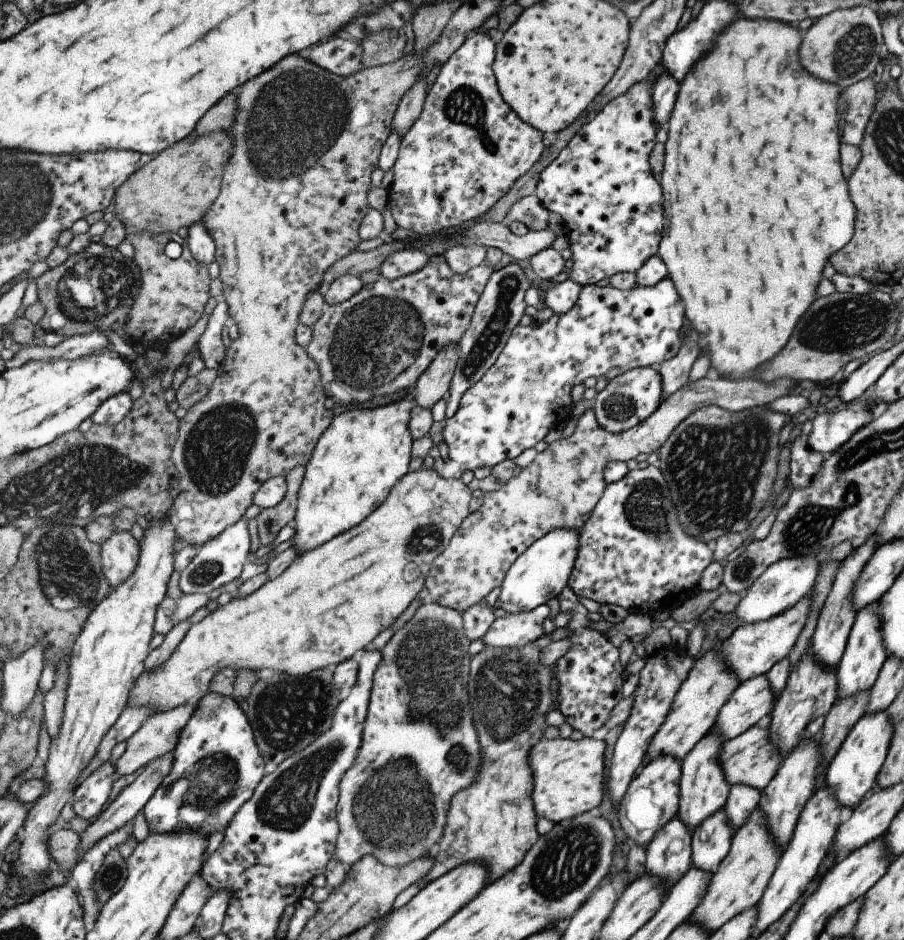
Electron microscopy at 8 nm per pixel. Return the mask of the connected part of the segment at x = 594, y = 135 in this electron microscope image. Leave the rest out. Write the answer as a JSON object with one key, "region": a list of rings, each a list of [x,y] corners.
{"region":[[[645,77],[643,80],[632,84],[623,94],[610,100],[600,111],[581,125],[577,132],[574,132],[573,138],[557,153],[557,156],[545,165],[540,172],[537,184],[534,188],[535,196],[541,201],[541,204],[548,212],[555,212],[561,216],[565,226],[569,243],[568,248],[571,253],[572,266],[569,273],[569,279],[576,282],[580,287],[585,285],[594,285],[601,278],[609,278],[617,273],[635,272],[650,256],[656,255],[660,241],[661,231],[664,230],[664,218],[662,213],[662,192],[660,184],[653,179],[648,158],[655,142],[655,132],[658,130],[656,120],[654,119],[654,110],[652,107],[652,98],[650,95],[653,80],[651,77]]]}

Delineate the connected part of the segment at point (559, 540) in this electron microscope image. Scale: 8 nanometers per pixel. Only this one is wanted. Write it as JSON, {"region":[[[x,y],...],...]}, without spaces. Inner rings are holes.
{"region":[[[553,529],[532,542],[507,568],[495,607],[506,613],[527,612],[547,603],[567,587],[567,579],[578,551],[578,530]]]}

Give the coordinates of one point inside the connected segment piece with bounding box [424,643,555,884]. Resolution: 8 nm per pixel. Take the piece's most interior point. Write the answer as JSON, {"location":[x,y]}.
{"location":[492,822]}

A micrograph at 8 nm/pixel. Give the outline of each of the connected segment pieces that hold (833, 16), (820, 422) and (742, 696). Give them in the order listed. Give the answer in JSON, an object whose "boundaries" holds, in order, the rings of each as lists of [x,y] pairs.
{"boundaries":[[[[852,6],[832,10],[816,20],[805,32],[799,46],[801,64],[809,74],[827,80],[839,90],[876,75],[884,55],[884,46],[880,20],[875,10],[866,6]]],[[[864,403],[848,405],[837,412],[810,413],[812,428],[807,437],[809,448],[822,456],[835,452],[871,420],[871,409]]],[[[766,673],[748,678],[729,695],[709,731],[719,733],[724,740],[732,739],[770,714],[776,700]]]]}

